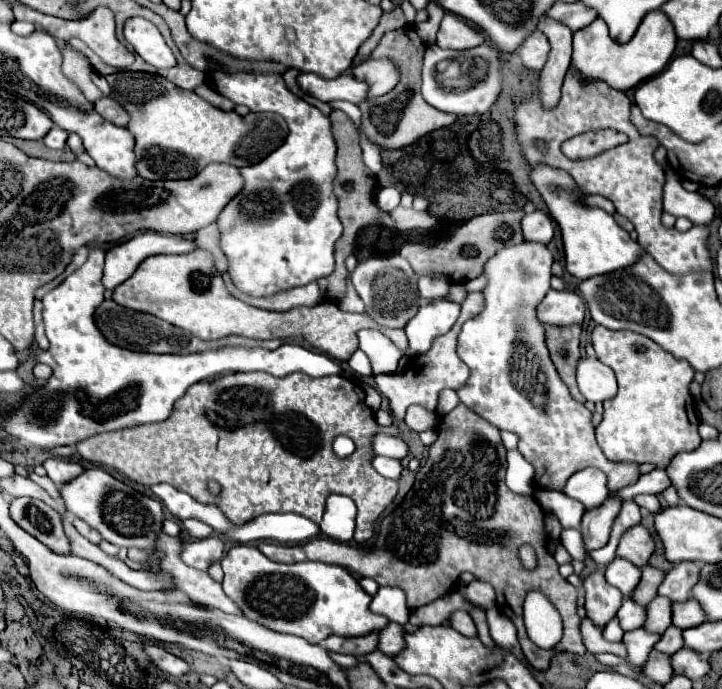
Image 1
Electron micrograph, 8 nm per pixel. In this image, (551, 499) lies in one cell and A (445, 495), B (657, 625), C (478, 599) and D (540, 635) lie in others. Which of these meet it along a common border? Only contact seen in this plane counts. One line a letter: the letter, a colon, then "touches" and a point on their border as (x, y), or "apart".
A: touches (539, 504)
B: apart
C: apart
D: apart

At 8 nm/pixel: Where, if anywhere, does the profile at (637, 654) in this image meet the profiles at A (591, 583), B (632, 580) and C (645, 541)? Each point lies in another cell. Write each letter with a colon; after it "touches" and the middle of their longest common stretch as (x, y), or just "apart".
A: apart
B: apart
C: apart

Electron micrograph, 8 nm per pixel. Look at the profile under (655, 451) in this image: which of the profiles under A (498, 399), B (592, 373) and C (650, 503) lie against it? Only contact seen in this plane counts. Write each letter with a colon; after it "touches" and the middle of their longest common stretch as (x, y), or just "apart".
A: touches (606, 456)
B: touches (615, 377)
C: apart

